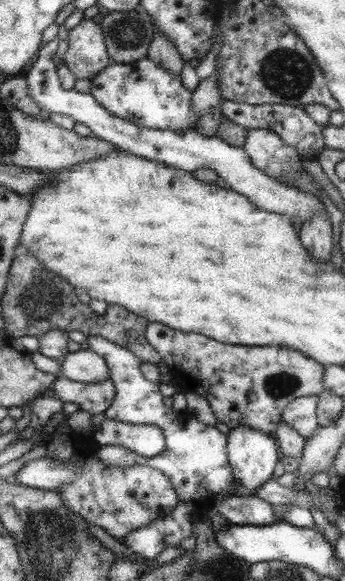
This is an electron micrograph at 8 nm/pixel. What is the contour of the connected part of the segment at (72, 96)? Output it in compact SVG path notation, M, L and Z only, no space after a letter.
M55 37L43 44L42 49L38 50L38 57L31 62L30 69L24 74L28 94L39 109L71 117L76 124L86 126L90 135L116 145L117 151L133 154L135 157L142 157L149 161L162 162L164 165L187 172L196 171L198 168L213 169L217 173L217 177L223 179L228 188L249 198L258 209L284 214L292 223L296 223L294 221L299 221L300 224L305 223L315 213L326 214L320 198L283 184L256 169L256 166L251 164L244 153L244 148L234 147L216 136L204 136L196 129L172 131L170 129L139 128L137 125L106 111L88 91L77 92L73 89L64 89L60 85L57 70L50 60L59 41Z

